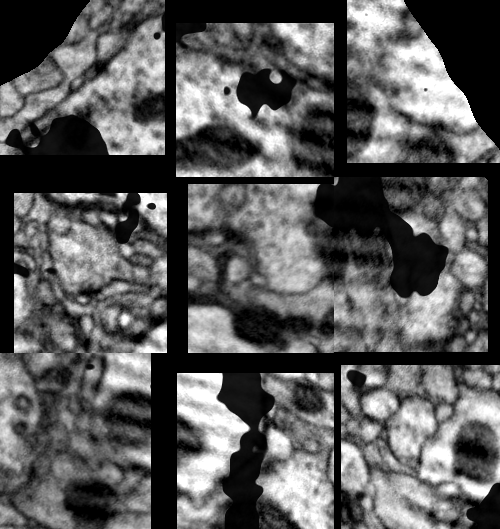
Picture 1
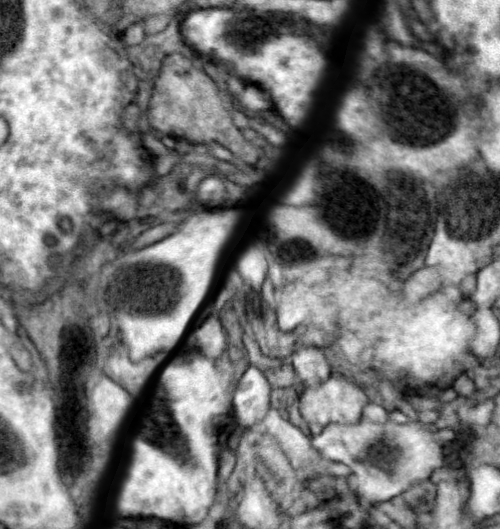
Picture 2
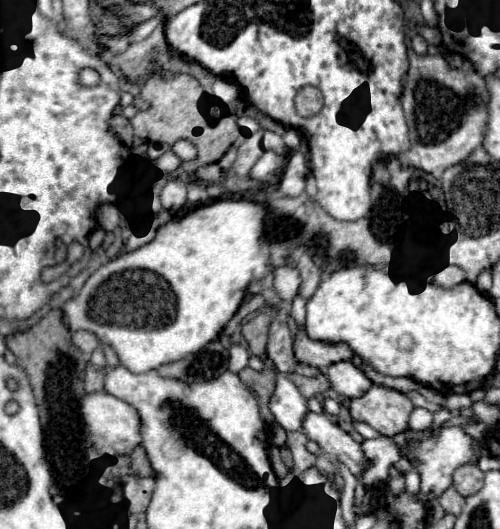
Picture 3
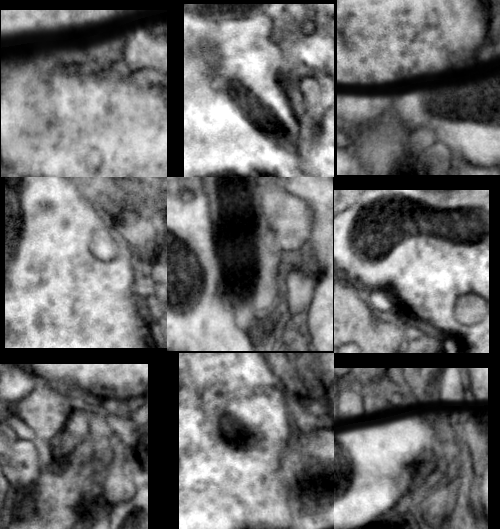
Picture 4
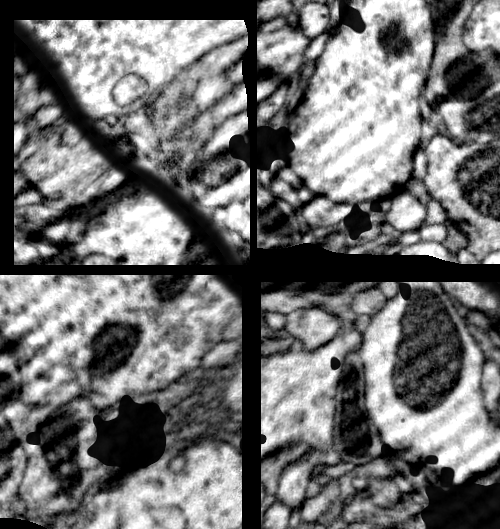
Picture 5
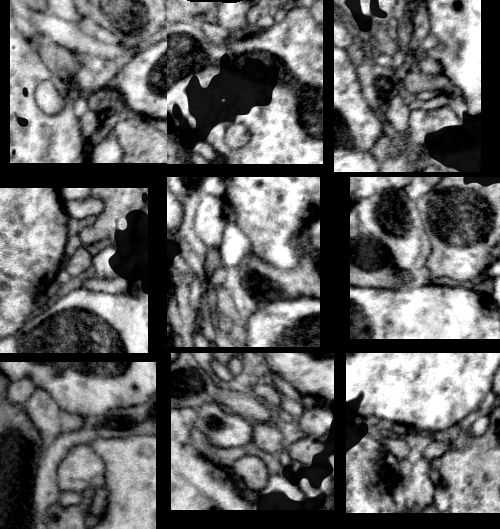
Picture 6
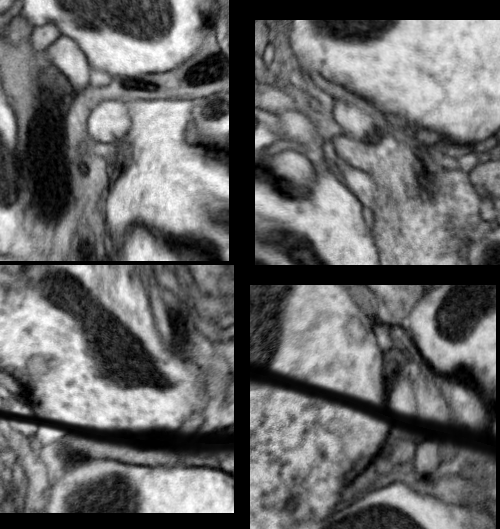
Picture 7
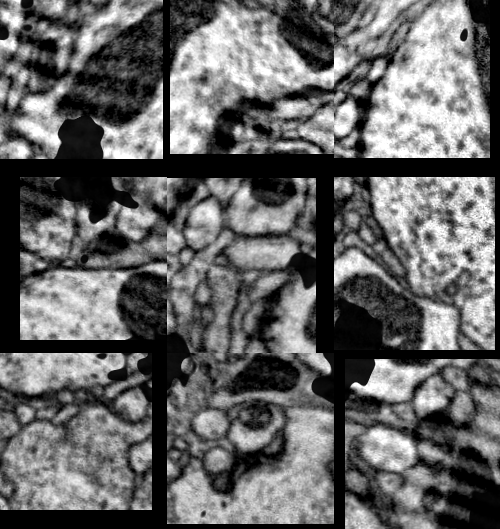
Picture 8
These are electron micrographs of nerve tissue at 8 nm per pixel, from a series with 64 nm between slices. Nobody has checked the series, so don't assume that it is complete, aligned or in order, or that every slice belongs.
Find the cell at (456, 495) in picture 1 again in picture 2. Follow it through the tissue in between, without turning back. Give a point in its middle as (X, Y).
(295, 444)

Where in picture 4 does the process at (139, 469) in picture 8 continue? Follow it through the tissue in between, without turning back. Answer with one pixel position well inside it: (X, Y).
(22, 468)

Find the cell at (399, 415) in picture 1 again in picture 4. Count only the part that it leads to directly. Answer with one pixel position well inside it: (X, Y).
(46, 410)

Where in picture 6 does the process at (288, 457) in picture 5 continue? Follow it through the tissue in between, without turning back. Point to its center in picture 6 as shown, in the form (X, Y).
(224, 458)

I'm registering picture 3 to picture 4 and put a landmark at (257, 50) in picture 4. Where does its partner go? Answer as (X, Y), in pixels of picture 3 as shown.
(231, 410)

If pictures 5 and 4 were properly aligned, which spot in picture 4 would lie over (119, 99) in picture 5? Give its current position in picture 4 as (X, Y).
(113, 253)

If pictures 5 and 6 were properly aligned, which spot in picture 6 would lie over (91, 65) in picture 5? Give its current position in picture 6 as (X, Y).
(22, 147)

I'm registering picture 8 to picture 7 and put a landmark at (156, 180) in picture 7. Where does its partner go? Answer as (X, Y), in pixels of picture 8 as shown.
(304, 495)

